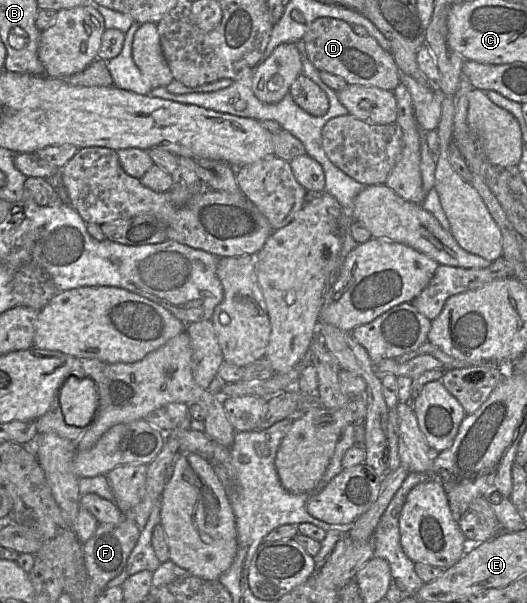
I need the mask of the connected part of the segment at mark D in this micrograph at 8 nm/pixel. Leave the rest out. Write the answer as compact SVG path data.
M321 17L314 20L303 37L309 61L318 71L325 71L339 76L347 84L374 86L383 90L393 91L400 83L400 72L391 56L390 51L383 49L376 39L371 36L359 36L345 21Z

